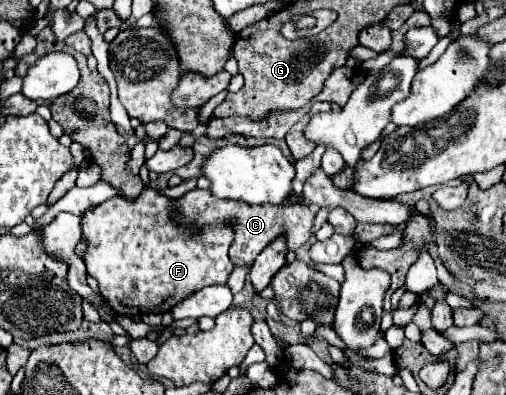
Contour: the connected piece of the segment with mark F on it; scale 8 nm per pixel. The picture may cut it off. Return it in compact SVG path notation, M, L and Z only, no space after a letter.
M147 187L137 199L125 199L117 195L93 209L87 209L81 215L83 239L87 241L87 249L83 255L87 273L97 279L101 297L117 315L135 317L143 313L165 313L203 287L227 283L235 267L229 257L229 247L233 243L233 223L205 225L199 229L185 227L181 219L183 217L177 211L175 201L153 187Z

